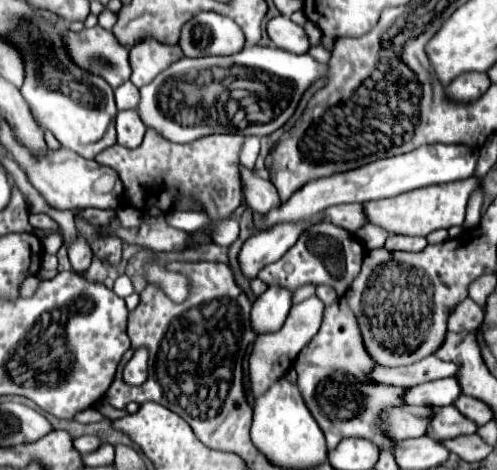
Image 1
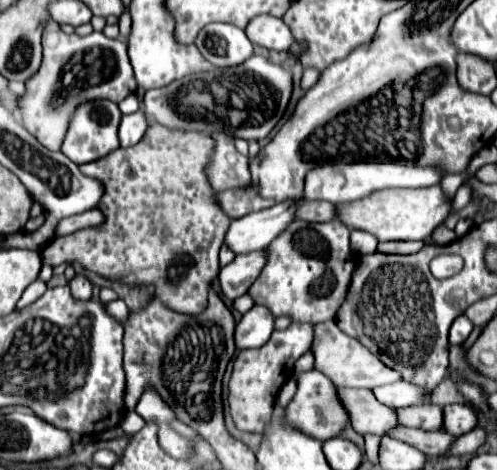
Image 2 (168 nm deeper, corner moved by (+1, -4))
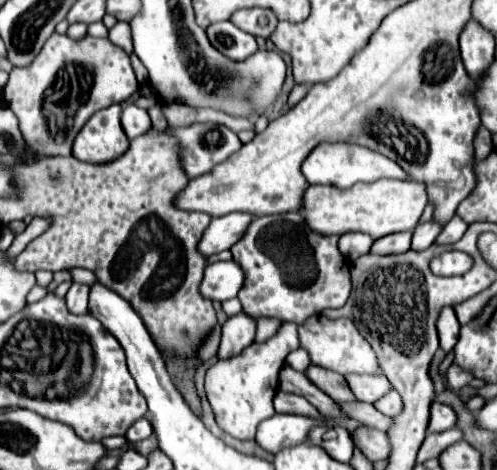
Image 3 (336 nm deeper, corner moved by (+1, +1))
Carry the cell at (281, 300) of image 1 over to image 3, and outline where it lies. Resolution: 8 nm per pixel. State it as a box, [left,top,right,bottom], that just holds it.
[217,312,255,360]

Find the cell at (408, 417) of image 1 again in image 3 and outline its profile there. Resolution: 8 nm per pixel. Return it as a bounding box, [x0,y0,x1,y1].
[305,364,355,402]

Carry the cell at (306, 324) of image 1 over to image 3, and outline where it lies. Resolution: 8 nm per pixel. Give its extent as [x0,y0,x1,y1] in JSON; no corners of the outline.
[205,322,299,440]

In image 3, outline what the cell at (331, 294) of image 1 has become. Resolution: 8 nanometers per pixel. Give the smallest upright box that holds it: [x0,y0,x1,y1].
[287,348,311,372]

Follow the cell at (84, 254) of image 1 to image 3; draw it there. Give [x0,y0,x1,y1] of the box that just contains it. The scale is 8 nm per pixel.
[65,282,89,314]

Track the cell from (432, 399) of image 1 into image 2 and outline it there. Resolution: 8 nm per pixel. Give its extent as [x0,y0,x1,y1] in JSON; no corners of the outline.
[373,381,431,409]

